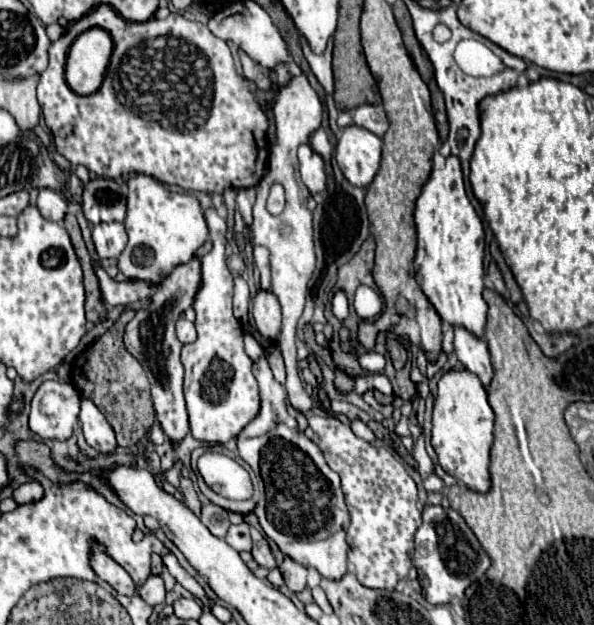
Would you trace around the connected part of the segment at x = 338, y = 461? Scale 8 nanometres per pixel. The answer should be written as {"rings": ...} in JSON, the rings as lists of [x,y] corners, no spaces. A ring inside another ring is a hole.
{"rings":[[[312,415],[308,417],[306,435],[322,449],[328,467],[340,475],[350,511],[350,525],[346,529],[350,567],[354,567],[362,585],[394,589],[412,567],[414,533],[422,523],[420,509],[416,507],[418,491],[414,479],[390,451],[356,437],[350,425],[344,425],[338,419]]]}

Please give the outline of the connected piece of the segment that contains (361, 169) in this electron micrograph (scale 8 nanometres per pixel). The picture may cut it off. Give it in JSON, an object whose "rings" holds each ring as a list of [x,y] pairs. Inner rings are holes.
{"rings":[[[350,125],[342,131],[336,143],[336,163],[352,185],[366,187],[380,167],[380,151],[380,137],[376,137],[368,129]]]}

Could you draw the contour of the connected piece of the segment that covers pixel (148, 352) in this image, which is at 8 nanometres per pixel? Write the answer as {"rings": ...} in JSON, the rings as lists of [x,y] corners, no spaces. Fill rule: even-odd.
{"rings":[[[192,257],[188,263],[178,265],[156,287],[156,293],[148,299],[144,307],[136,311],[136,317],[126,325],[126,333],[124,333],[124,347],[140,361],[140,365],[146,369],[146,375],[150,379],[156,421],[160,423],[164,435],[174,445],[178,445],[190,433],[188,413],[182,395],[182,375],[184,375],[184,367],[180,361],[182,343],[178,341],[174,327],[176,321],[184,315],[184,311],[194,305],[200,285],[202,285],[202,263],[198,257]]]}

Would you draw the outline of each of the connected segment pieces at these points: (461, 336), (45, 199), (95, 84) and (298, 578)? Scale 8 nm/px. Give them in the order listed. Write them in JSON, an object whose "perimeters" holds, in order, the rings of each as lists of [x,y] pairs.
{"perimeters":[[[[456,325],[454,327],[454,351],[456,351],[458,361],[466,369],[476,373],[482,385],[486,387],[492,379],[492,365],[490,365],[490,353],[488,353],[486,341],[480,337],[474,337],[466,327]]],[[[40,189],[40,195],[38,195],[38,203],[36,205],[38,205],[42,217],[46,217],[50,221],[56,221],[56,223],[60,223],[64,219],[66,211],[68,211],[66,201],[54,189]]],[[[99,27],[78,36],[78,41],[70,47],[65,68],[70,89],[78,95],[96,93],[102,85],[110,53],[112,41],[108,39],[108,33],[100,31]]],[[[284,557],[284,561],[280,563],[280,573],[286,581],[286,587],[290,591],[302,591],[306,587],[306,567],[296,563],[294,559],[290,557]]]]}

